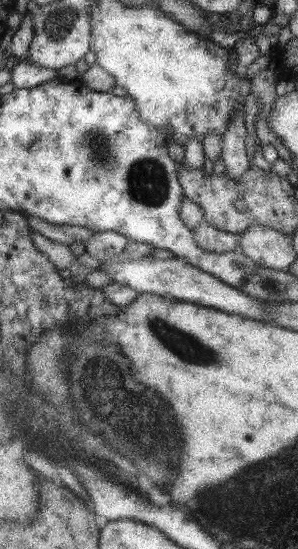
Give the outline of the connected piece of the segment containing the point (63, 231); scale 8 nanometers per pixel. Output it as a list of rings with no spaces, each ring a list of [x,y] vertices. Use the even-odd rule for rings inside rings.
[[[27,213],[17,214],[21,215],[25,222],[27,222],[30,232],[37,232],[37,234],[41,234],[41,236],[45,236],[49,240],[53,240],[53,242],[58,242],[59,244],[69,246],[69,244],[75,243],[75,241],[77,241],[77,243],[81,241],[81,243],[85,244],[87,237],[93,235],[93,232],[87,230],[85,227],[49,224],[45,220],[27,215]]]

